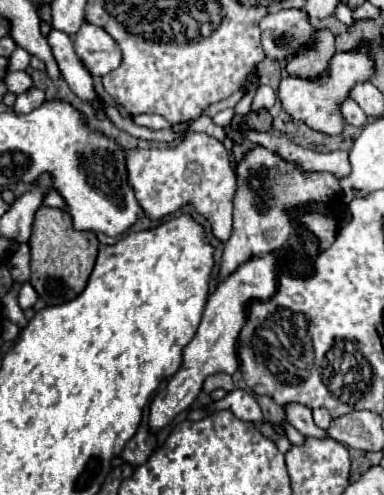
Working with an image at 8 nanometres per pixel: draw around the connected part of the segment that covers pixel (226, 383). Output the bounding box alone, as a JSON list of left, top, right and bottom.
[203,372,233,394]

